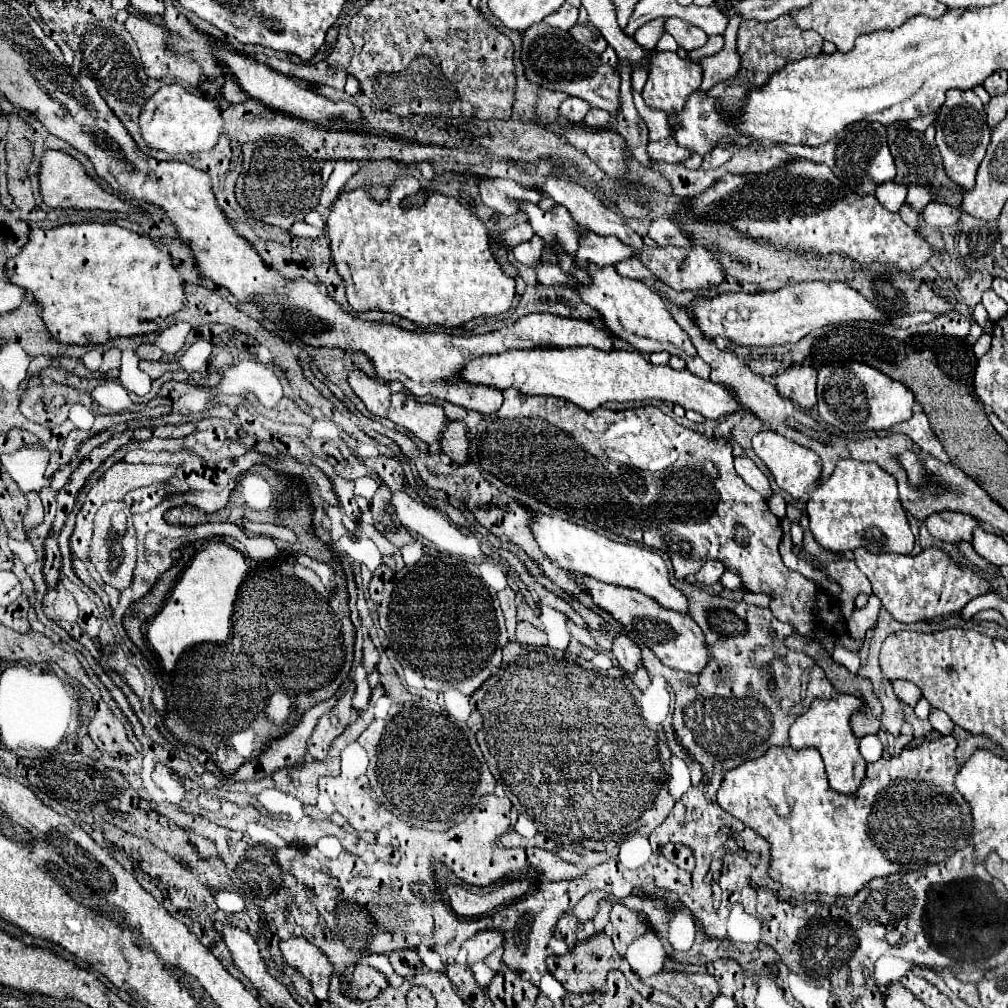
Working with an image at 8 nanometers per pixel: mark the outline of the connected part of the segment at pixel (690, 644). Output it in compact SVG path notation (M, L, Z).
M567 571L567 573L577 585L581 585L591 595L593 603L599 609L607 611L617 623L621 623L621 627L633 641L647 645L663 665L685 671L685 673L699 673L707 665L709 653L707 653L703 631L689 615L681 615L679 611L665 609L657 601L641 595L639 591L619 587L619 585L609 585L597 579L589 579L575 571Z

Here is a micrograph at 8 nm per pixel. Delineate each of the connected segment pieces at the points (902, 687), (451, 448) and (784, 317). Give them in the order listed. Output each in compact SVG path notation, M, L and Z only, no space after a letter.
M897 681L897 683L893 683L893 691L909 707L915 707L919 703L919 699L923 697L921 689L917 685L909 683L909 681Z
M447 423L447 429L441 437L441 449L451 457L453 463L463 465L467 463L467 429L463 423Z
M805 281L765 293L725 293L715 299L697 299L693 317L709 339L725 337L739 345L779 345L799 341L813 329L843 321L887 323L889 315L845 283Z

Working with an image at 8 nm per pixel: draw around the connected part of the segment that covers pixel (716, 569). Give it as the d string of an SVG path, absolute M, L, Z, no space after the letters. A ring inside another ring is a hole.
M707 561L695 577L703 585L713 585L713 583L719 581L719 577L723 575L723 571L725 571L723 563L719 563L719 561Z

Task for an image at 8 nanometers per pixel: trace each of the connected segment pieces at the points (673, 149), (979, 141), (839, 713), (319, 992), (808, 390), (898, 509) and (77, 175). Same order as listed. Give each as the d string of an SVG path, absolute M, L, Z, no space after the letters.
M673 135L667 139L661 139L657 143L649 141L647 145L647 153L653 161L665 161L665 163L681 163L683 159L687 159L693 151L685 151L685 147L677 147L677 143L673 143Z
M957 89L949 91L947 101L943 103L943 107L937 113L935 127L937 127L935 143L941 153L945 173L949 175L949 179L953 179L965 191L973 189L977 167L983 161L987 145L991 141L991 129L987 127L985 107L983 107L981 99L973 91L957 91Z
M837 695L831 701L817 699L809 707L809 711L803 713L789 729L789 745L793 749L805 749L805 747L817 749L823 757L829 785L837 793L843 793L843 795L857 793L861 781L865 779L865 769L867 769L867 761L859 753L857 737L853 735L853 731L849 727L849 717L853 715L853 711L857 711L859 705L861 705L861 701L853 695Z
M287 939L279 943L281 957L289 967L295 967L313 987L313 995L323 1001L327 999L329 989L329 975L331 967L329 961L317 951L317 947L311 947L305 939Z
M793 365L785 369L781 375L777 375L775 387L781 397L793 401L801 409L813 409L817 405L815 381L817 381L817 371L813 367Z
M853 459L839 461L825 485L819 485L811 493L807 513L811 519L811 533L825 549L843 553L865 547L871 553L901 555L909 555L913 551L913 533L907 523L907 513L899 501L897 481L873 463Z
M47 149L41 157L39 163L39 187L41 187L41 197L45 201L45 205L49 207L73 207L73 209L101 209L101 211L121 211L121 213L131 213L131 205L125 203L123 199L119 199L117 195L107 193L105 189L101 189L83 169L83 165L79 161L75 161L73 157L55 151L55 149Z

